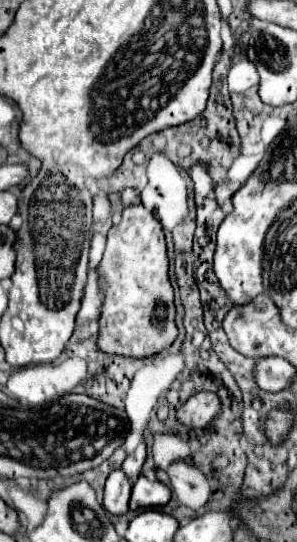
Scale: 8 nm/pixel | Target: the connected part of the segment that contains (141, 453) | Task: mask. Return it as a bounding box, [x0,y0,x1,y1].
[121,443,145,483]

